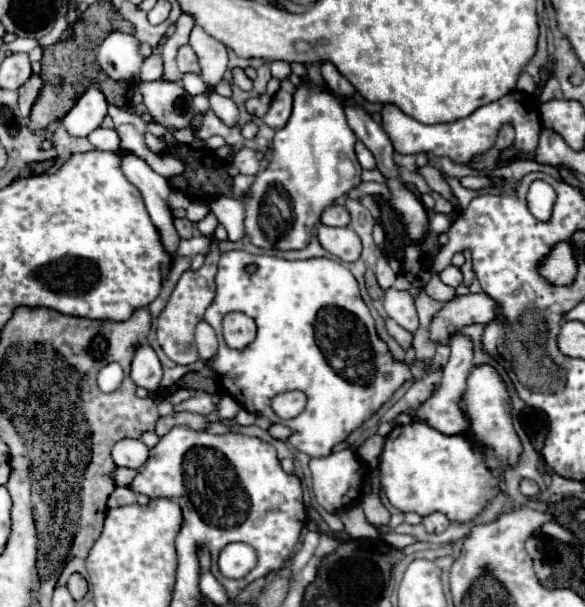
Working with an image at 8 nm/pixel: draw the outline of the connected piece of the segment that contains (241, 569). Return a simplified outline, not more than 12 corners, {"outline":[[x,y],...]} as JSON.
{"outline":[[247,543],[227,545],[219,569],[229,579],[245,577],[257,563]]}

